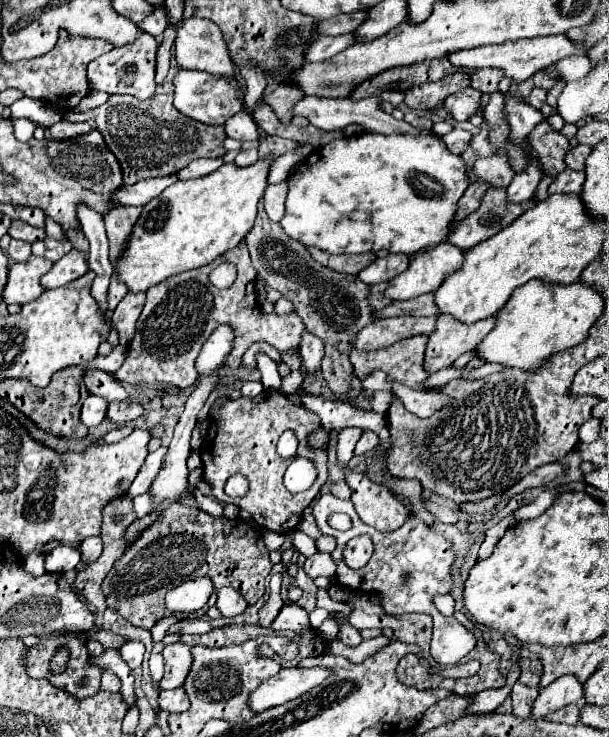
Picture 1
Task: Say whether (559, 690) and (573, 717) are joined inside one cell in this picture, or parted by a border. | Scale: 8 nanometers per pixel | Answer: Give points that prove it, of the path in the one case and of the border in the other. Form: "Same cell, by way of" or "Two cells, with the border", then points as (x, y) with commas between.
Two cells, with the border (545, 720), (545, 718), (549, 714), (553, 714), (554, 711), (558, 711), (558, 709), (562, 709), (562, 707), (567, 707), (572, 703), (580, 703)

